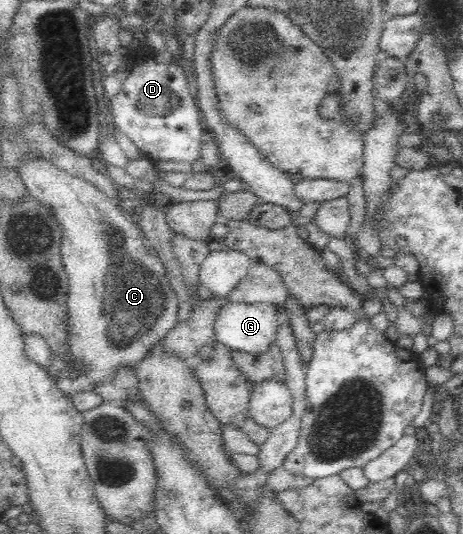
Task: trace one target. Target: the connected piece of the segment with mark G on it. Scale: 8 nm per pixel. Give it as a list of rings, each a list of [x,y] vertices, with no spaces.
[[[225,302],[217,318],[213,322],[214,341],[230,348],[231,351],[245,352],[246,354],[257,355],[266,352],[269,346],[274,343],[275,332],[283,319],[281,306],[271,303],[258,302],[245,304],[244,302]]]

